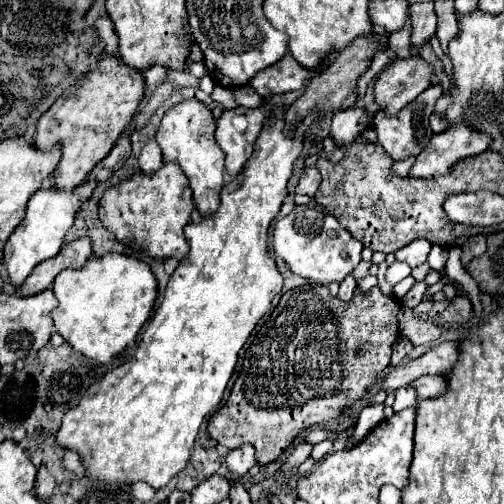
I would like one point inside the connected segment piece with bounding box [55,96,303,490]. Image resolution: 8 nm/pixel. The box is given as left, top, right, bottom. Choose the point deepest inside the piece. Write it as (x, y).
(138, 423)

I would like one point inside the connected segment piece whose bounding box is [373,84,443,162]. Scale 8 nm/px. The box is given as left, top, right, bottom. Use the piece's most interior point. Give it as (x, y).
(405, 135)

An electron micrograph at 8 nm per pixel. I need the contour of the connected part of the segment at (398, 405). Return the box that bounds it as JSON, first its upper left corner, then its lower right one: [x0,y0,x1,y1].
[393,386,417,410]

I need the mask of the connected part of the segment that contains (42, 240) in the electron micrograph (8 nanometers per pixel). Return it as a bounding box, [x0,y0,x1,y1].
[3,184,93,290]

